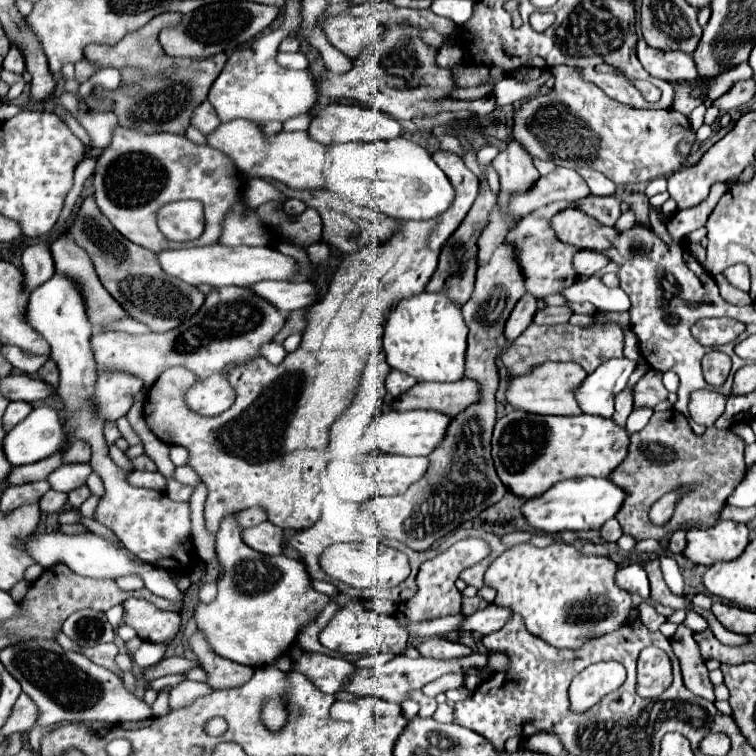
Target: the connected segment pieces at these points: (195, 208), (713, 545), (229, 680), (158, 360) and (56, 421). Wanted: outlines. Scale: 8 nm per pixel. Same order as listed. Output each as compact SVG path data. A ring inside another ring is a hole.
M196 200L170 202L158 210L160 232L176 242L196 240L204 230L202 204Z
M722 520L718 526L712 526L708 530L690 530L684 556L694 564L712 566L714 562L740 558L748 542L746 524Z
M196 630L188 638L188 646L196 654L196 658L202 662L204 670L208 672L208 684L212 688L236 688L248 682L248 678L252 678L254 674L250 666L242 666L238 662L232 662L214 654L200 630Z
M226 286L226 288L212 288L210 294L206 296L202 308L188 318L186 322L182 322L178 328L162 332L162 334L128 334L128 332L98 332L92 336L92 350L96 356L96 364L98 364L98 372L102 370L124 370L130 372L138 378L144 380L144 384L154 384L156 378L172 368L172 366L182 366L186 370L190 370L198 382L194 382L194 386L186 392L186 406L202 416L216 416L222 414L224 410L228 410L234 404L234 388L228 384L228 368L232 366L240 366L246 364L254 358L260 356L260 348L268 342L272 342L272 338L284 328L286 324L286 316L274 308L270 302L264 302L262 298L250 294L250 288L240 288L240 286Z
M34 408L26 420L12 428L4 438L6 458L12 466L34 464L58 450L68 448L68 438L58 410Z

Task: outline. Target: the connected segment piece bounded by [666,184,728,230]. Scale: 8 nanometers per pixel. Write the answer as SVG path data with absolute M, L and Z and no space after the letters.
M714 184L710 190L710 196L688 210L680 210L674 216L670 216L670 220L666 222L668 230L696 230L702 228L710 216L710 212L714 210L714 206L718 204L718 200L722 198L722 194L728 190L728 184Z

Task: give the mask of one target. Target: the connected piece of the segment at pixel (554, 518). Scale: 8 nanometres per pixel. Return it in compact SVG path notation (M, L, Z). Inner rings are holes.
M574 478L574 480L562 480L556 486L552 486L546 494L536 496L528 500L522 506L522 512L526 520L536 530L546 530L550 534L562 532L562 530L600 530L606 520L616 516L616 512L622 508L628 494L616 486L610 478Z

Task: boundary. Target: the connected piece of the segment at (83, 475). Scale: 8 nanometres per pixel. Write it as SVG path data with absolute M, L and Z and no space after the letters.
M62 464L46 480L48 480L50 488L68 494L68 492L76 490L78 486L86 484L86 478L90 476L90 472L92 472L90 464Z

